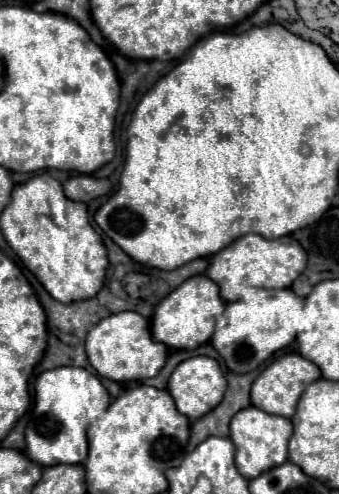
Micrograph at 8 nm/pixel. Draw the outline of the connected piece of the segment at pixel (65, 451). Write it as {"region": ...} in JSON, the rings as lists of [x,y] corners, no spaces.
{"region":[[[55,367],[43,371],[35,381],[33,423],[25,429],[25,455],[43,467],[69,463],[83,465],[89,457],[89,421],[103,413],[111,403],[101,381],[83,367]]]}

